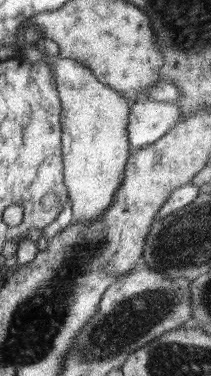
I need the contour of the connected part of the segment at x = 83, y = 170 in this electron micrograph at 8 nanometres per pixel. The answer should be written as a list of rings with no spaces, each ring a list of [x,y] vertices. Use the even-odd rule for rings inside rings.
[[[77,59],[55,61],[54,73],[61,101],[64,185],[72,202],[74,222],[101,218],[112,196],[122,187],[131,152],[127,134],[131,102],[119,91],[101,82],[96,74]]]

